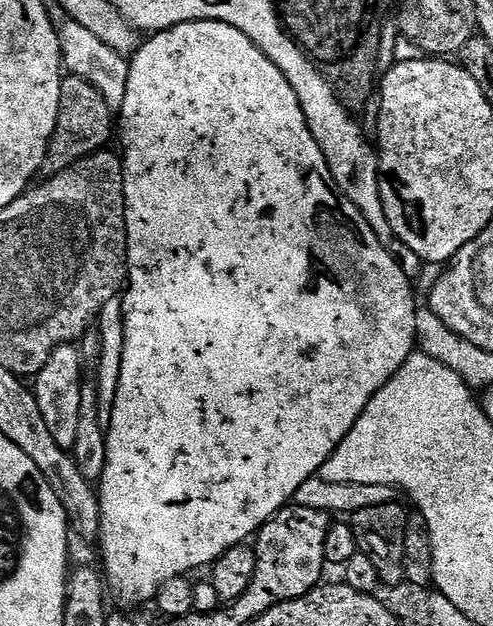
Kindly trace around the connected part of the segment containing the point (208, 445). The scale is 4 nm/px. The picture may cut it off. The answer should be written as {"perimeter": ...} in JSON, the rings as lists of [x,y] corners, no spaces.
{"perimeter":[[[187,21],[181,25],[175,25],[158,33],[153,33],[141,44],[135,53],[131,54],[130,79],[126,83],[126,99],[118,111],[118,141],[125,145],[122,160],[124,162],[124,202],[126,203],[126,235],[128,236],[128,279],[126,288],[122,293],[124,310],[124,346],[122,347],[122,371],[118,375],[118,395],[114,395],[114,411],[110,423],[106,427],[106,471],[102,471],[98,482],[100,494],[100,506],[102,507],[102,527],[98,538],[102,545],[104,555],[103,576],[106,585],[113,593],[116,592],[128,605],[144,605],[153,600],[156,592],[162,587],[162,583],[169,582],[175,577],[183,577],[191,574],[191,569],[200,569],[211,566],[226,551],[230,551],[235,545],[245,544],[249,539],[255,538],[260,531],[260,526],[265,525],[270,518],[275,517],[281,509],[285,508],[295,498],[298,487],[306,483],[306,479],[317,476],[320,469],[330,459],[330,455],[346,439],[346,435],[352,433],[357,425],[366,403],[374,399],[382,387],[392,378],[399,369],[404,366],[406,359],[410,359],[416,344],[416,310],[418,302],[412,294],[413,282],[404,274],[402,267],[392,258],[391,248],[386,247],[385,242],[374,235],[370,223],[350,203],[350,199],[338,187],[330,167],[326,163],[326,155],[322,155],[322,147],[318,139],[310,131],[306,121],[306,115],[302,111],[302,103],[298,101],[298,95],[294,93],[294,87],[286,81],[286,75],[278,69],[275,63],[262,52],[258,46],[238,27],[230,27],[230,23],[221,21]]]}

